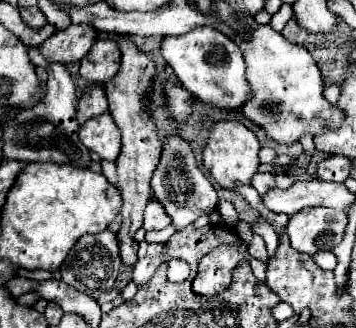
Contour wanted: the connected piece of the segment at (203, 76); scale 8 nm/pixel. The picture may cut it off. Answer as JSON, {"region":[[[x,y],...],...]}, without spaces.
{"region":[[[200,26],[194,28],[190,34],[182,36],[166,36],[160,44],[162,58],[172,66],[174,74],[182,82],[182,86],[192,92],[198,100],[226,110],[236,112],[240,110],[242,102],[250,98],[248,82],[246,82],[246,66],[242,58],[242,50],[238,50],[236,42],[224,36],[222,32],[214,30],[212,26]]]}

